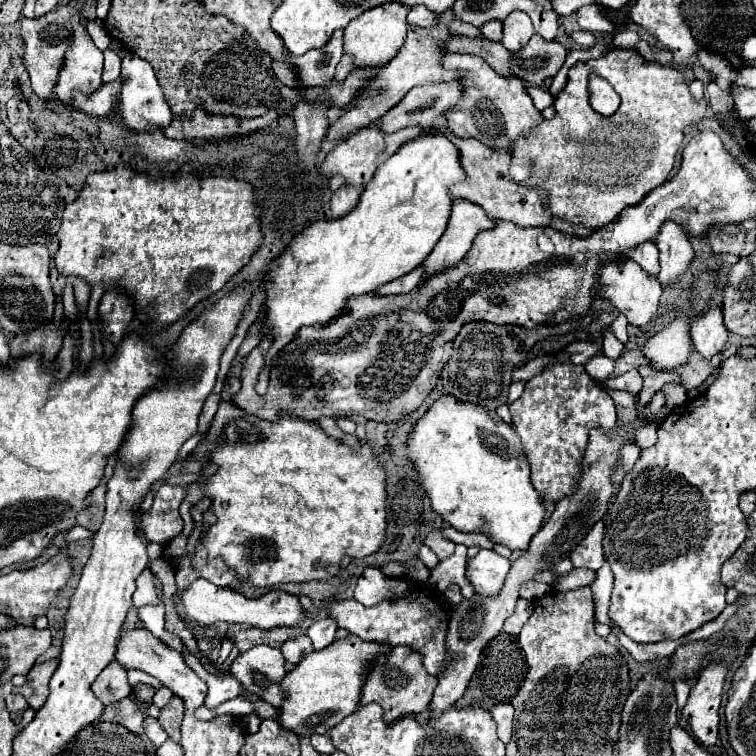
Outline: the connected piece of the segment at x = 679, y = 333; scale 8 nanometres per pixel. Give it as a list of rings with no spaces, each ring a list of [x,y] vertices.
[[[676,317],[672,325],[658,331],[644,345],[644,355],[654,363],[654,369],[668,371],[676,365],[684,365],[690,357],[690,323],[684,317]]]

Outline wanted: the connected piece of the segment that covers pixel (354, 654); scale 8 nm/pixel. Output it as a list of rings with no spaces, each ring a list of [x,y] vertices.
[[[352,635],[348,639],[336,639],[322,651],[314,651],[296,669],[288,671],[280,681],[284,691],[284,703],[278,707],[278,723],[282,729],[296,733],[298,737],[310,737],[312,733],[328,733],[344,717],[358,709],[360,689],[364,683],[364,665],[378,653],[388,653],[390,647],[382,643],[362,641]]]

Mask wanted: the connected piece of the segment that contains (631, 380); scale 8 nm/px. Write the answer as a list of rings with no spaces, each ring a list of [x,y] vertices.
[[[633,369],[619,377],[607,379],[605,384],[612,389],[627,391],[636,395],[642,390],[643,378]]]

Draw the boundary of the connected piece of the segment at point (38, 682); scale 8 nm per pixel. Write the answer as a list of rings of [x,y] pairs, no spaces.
[[[52,659],[52,661],[40,663],[40,665],[34,665],[34,669],[26,675],[26,679],[28,679],[26,685],[16,687],[14,693],[22,695],[32,709],[40,709],[48,697],[48,683],[50,683],[50,677],[56,671],[58,663],[60,663],[58,659]]]

